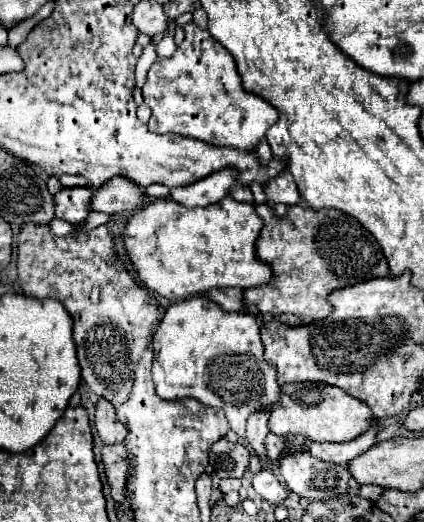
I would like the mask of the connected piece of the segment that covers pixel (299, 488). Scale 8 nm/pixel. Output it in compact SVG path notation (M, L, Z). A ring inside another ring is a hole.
M310 452L280 458L280 474L290 492L310 500L330 500L348 490L350 474L344 466L322 462Z

